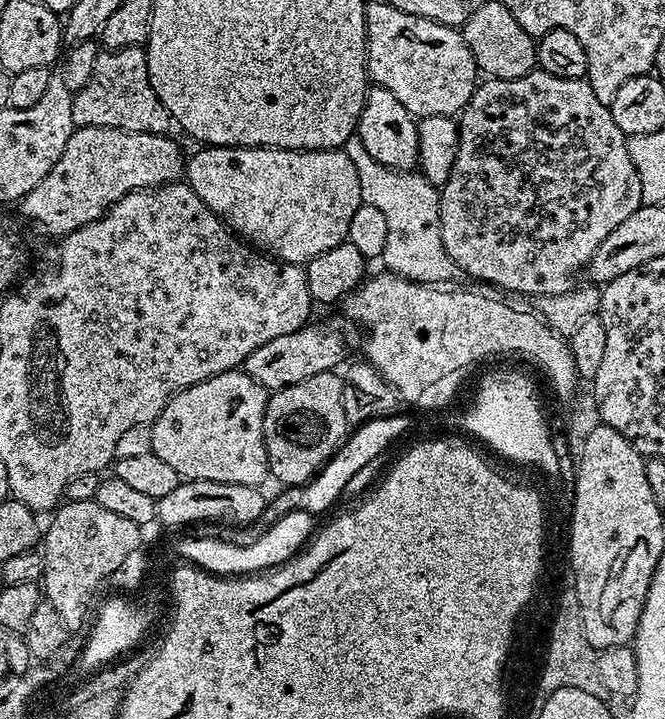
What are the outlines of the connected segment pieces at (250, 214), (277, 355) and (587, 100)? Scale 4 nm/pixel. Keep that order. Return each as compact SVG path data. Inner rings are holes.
M216 145L204 146L198 149L193 157L190 156L185 163L185 181L194 190L213 213L215 213L225 224L241 239L248 241L253 247L284 260L289 264L307 264L312 258L328 249L343 243L347 239L350 219L354 211L361 204L360 179L357 170L349 156L341 149L283 149L283 148L234 148L218 147Z
M309 322L304 327L294 330L294 334L282 334L282 338L274 338L270 342L258 346L254 354L245 358L243 371L254 378L263 388L275 390L294 386L298 382L306 382L306 378L314 378L314 374L331 372L345 363L344 336L336 328L328 324Z
M533 70L522 78L485 79L477 83L470 102L464 111L459 113L458 127L458 154L454 158L454 166L450 170L447 182L440 188L440 237L442 246L446 246L446 254L450 254L450 258L463 275L465 272L476 280L497 284L508 292L521 292L529 298L555 296L569 287L568 279L571 276L576 276L579 272L581 275L587 269L594 250L602 246L606 234L622 226L622 222L626 222L626 218L630 218L630 214L634 214L634 210L642 206L642 182L638 178L634 162L630 160L628 137L622 130L618 130L618 122L614 122L611 107L598 102L598 97L595 96L587 79L554 78L554 74L546 74L539 70Z

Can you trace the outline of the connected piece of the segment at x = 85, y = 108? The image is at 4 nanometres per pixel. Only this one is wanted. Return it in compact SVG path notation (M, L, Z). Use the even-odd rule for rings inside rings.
M143 47L97 51L90 82L73 95L72 123L76 128L121 128L159 136L173 127L172 115L150 86L148 54Z

